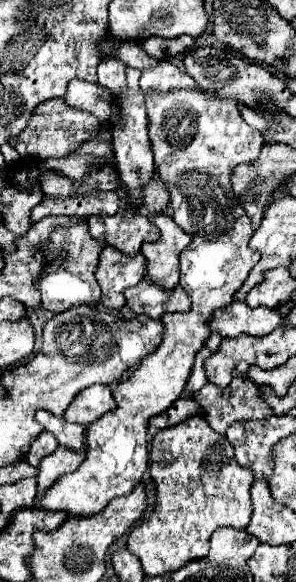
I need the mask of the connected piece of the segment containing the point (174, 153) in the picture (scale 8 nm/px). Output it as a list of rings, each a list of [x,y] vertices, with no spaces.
[[[170,89],[168,93],[146,93],[146,113],[148,113],[148,137],[152,143],[154,153],[154,165],[168,185],[170,191],[170,205],[174,209],[174,221],[192,237],[192,245],[180,255],[180,285],[192,299],[192,309],[186,312],[166,313],[162,316],[164,323],[164,337],[162,343],[154,353],[144,357],[140,367],[114,389],[116,409],[106,413],[104,417],[96,419],[86,433],[86,445],[88,453],[86,459],[80,463],[80,467],[60,477],[52,489],[44,495],[44,501],[40,501],[42,509],[64,509],[68,515],[92,515],[104,509],[114,497],[128,495],[144,477],[148,469],[148,447],[146,447],[146,435],[148,435],[148,421],[154,415],[164,413],[184,391],[186,381],[190,377],[194,355],[204,347],[204,341],[210,337],[208,329],[208,317],[212,313],[228,303],[232,303],[234,293],[242,287],[246,281],[250,269],[258,263],[260,255],[248,247],[248,241],[254,233],[250,227],[250,219],[244,213],[244,209],[236,203],[234,191],[230,187],[230,175],[232,169],[240,163],[254,161],[264,147],[264,139],[260,131],[250,127],[236,101],[222,99],[222,97],[204,97],[198,89]]]

